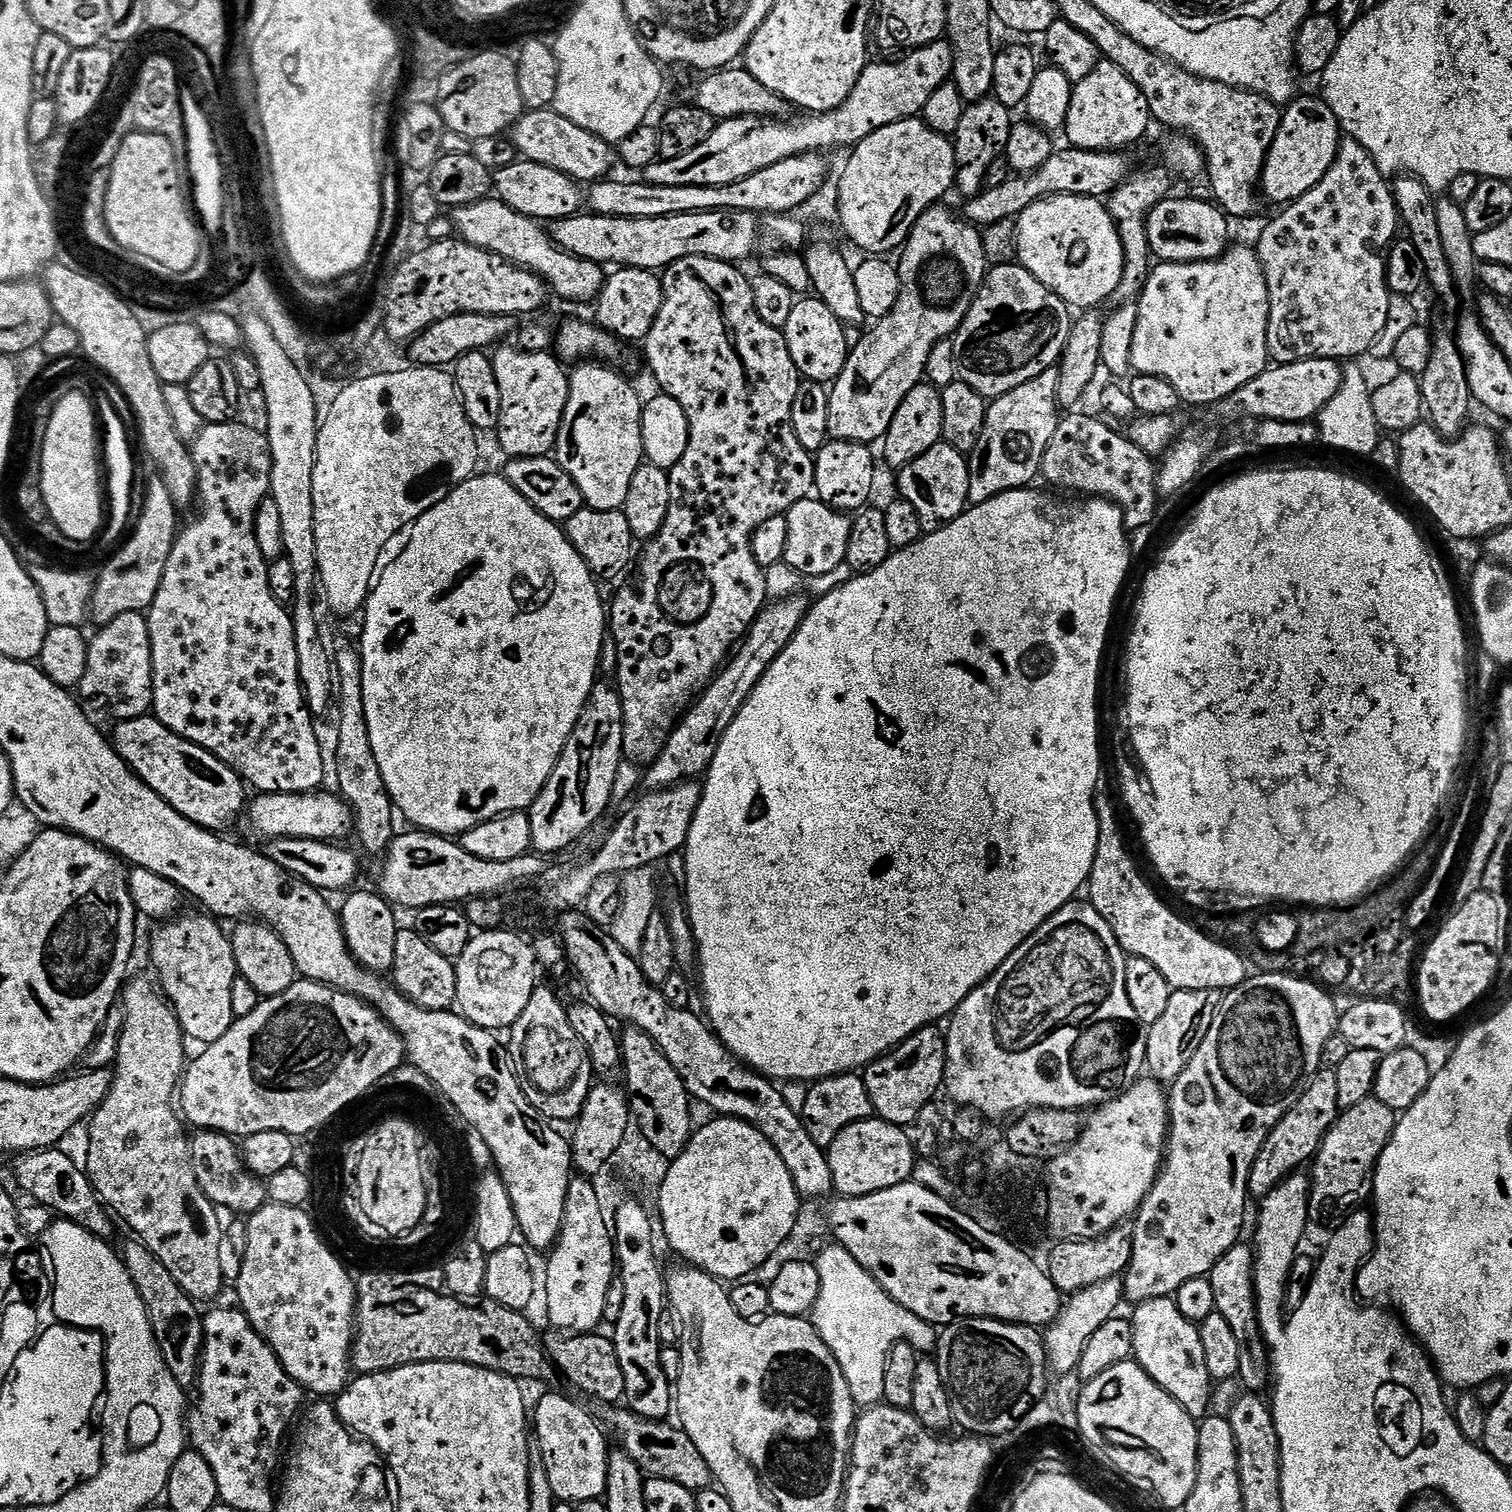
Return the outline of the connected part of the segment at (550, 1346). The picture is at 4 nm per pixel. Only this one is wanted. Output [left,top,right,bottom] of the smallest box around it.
[543,1330,625,1406]

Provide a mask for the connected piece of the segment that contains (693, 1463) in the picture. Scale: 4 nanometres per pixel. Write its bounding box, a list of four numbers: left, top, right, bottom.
[607,1406,713,1494]

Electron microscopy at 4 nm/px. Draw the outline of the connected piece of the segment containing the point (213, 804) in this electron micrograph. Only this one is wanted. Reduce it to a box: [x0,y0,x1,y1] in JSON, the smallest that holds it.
[110,714,246,833]

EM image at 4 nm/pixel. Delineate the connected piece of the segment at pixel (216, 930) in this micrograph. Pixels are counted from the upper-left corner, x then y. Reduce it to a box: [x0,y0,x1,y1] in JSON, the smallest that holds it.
[152,915,238,1046]

